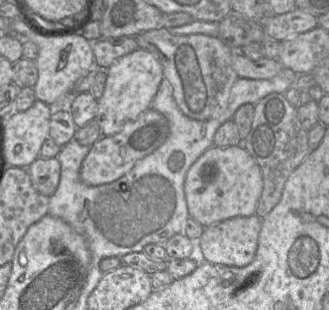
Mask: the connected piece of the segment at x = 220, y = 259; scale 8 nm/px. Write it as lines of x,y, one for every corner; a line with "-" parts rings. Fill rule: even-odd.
256,214
234,217
205,228
200,237
204,261
243,267
256,255
262,218

